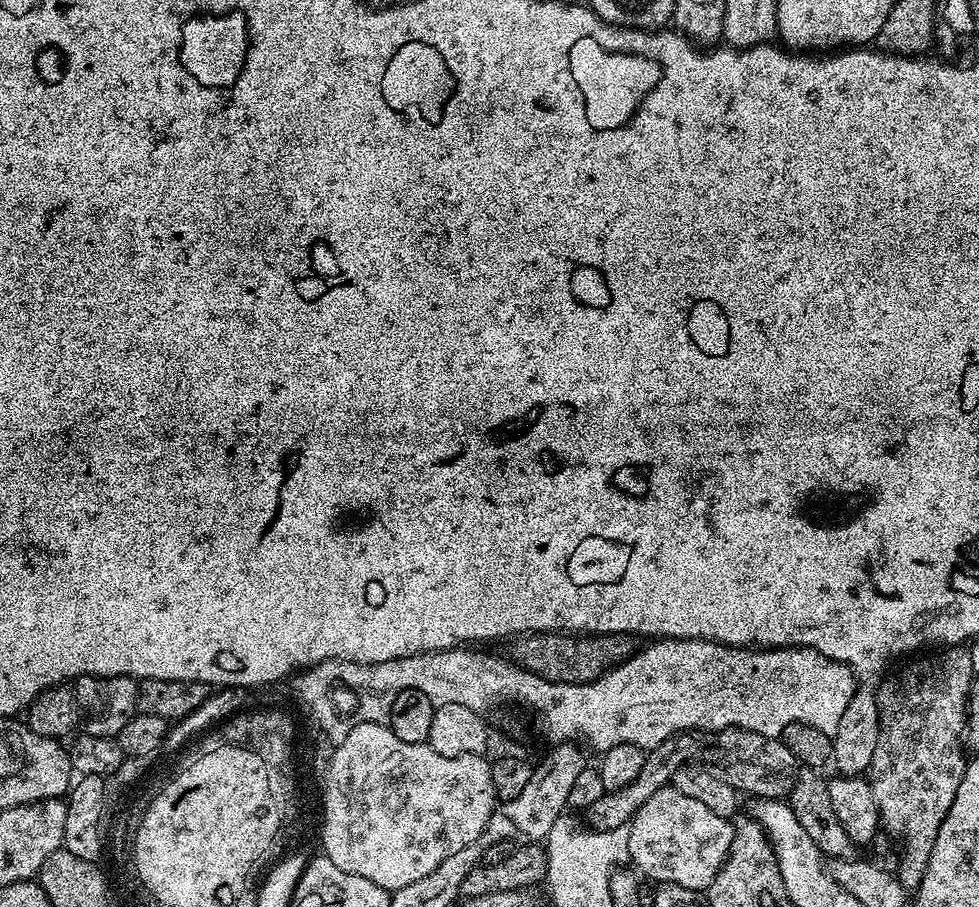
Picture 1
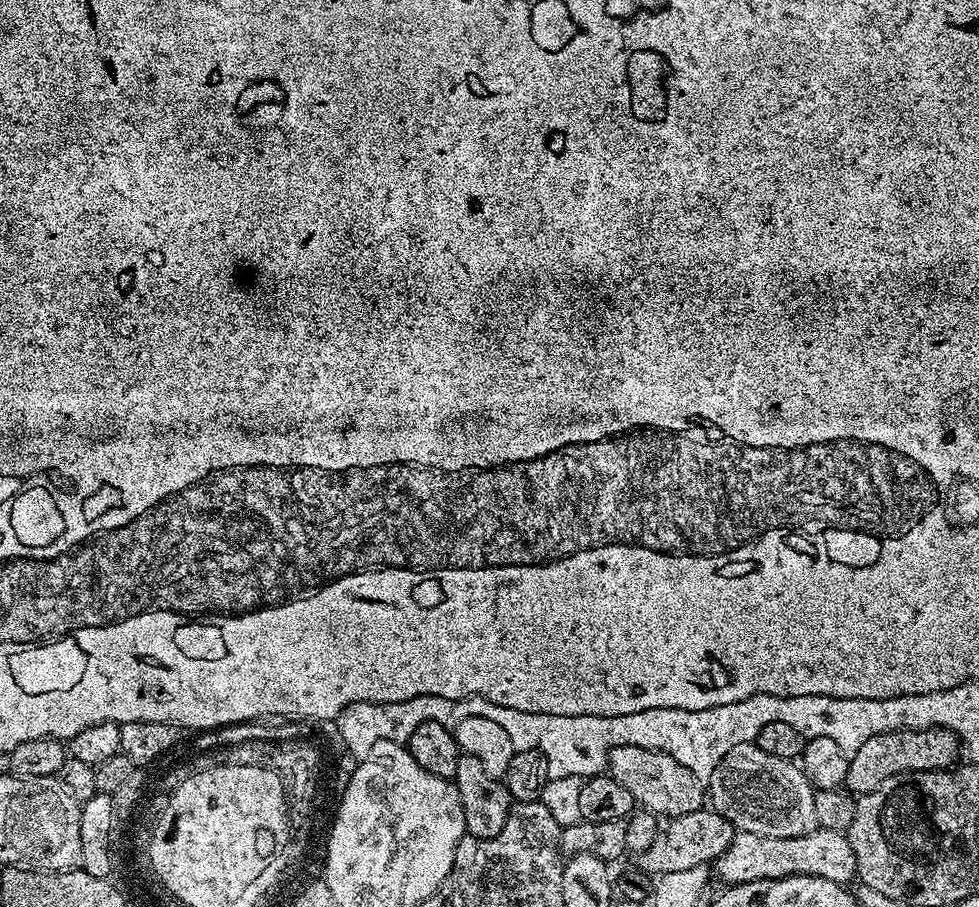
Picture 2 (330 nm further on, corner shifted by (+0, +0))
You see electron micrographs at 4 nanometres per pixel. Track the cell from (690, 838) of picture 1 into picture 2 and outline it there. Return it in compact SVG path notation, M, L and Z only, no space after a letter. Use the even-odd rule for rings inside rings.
M817 826L814 831L798 838L770 838L769 836L759 836L749 832L737 831L733 835L730 846L721 856L714 861L714 876L720 880L725 880L725 885L745 884L746 882L758 882L759 880L777 880L787 876L813 876L814 878L826 878L830 882L838 882L847 885L848 880L855 881L856 859L854 852L850 850L847 835L843 832L826 830Z

